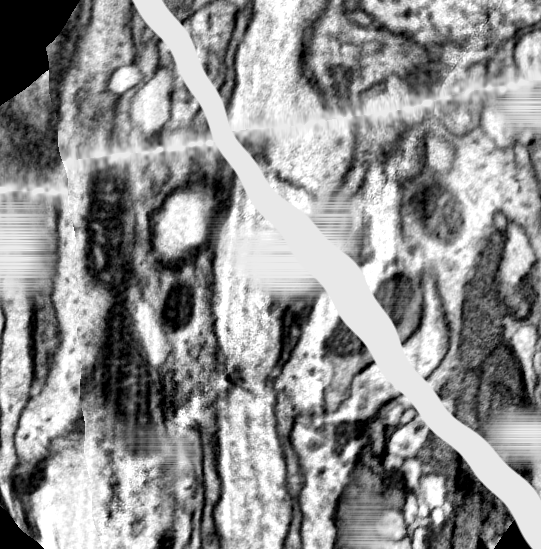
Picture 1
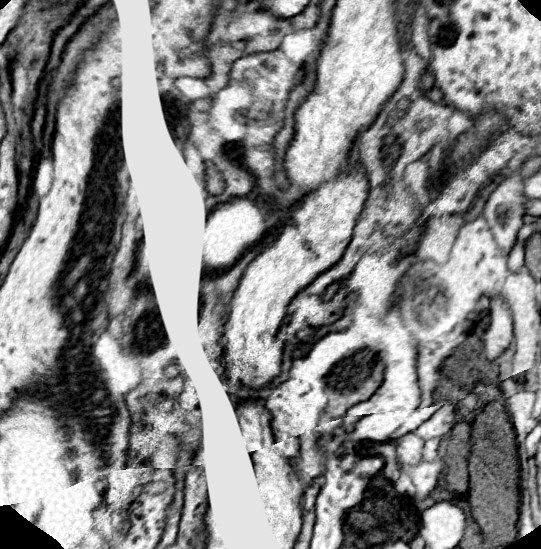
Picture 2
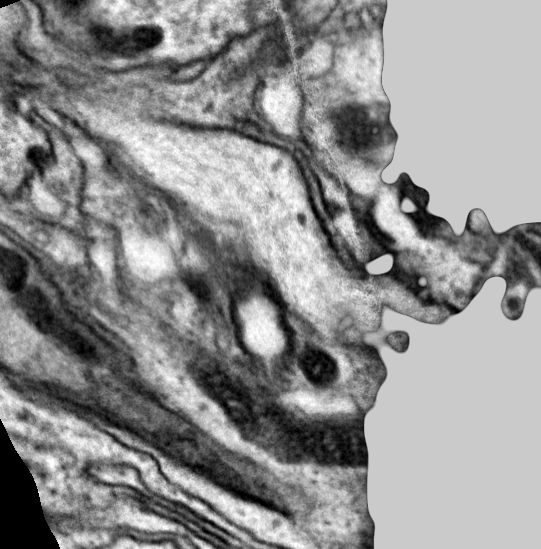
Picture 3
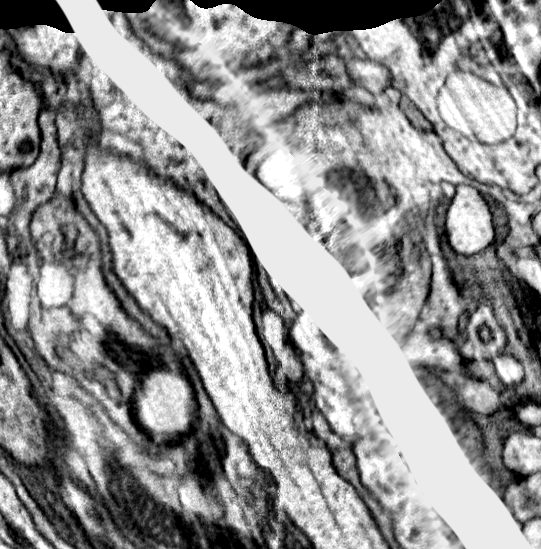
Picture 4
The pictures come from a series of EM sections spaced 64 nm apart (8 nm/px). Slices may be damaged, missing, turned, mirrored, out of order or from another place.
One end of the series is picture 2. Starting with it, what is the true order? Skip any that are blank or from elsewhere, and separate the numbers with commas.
2, 1, 3, 4

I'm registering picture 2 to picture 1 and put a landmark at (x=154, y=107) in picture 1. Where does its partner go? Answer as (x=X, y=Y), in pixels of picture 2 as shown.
(x=222, y=123)

